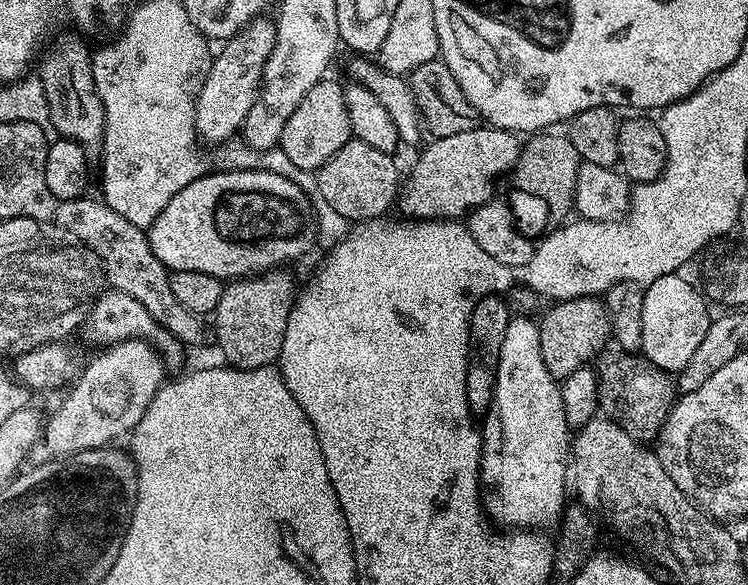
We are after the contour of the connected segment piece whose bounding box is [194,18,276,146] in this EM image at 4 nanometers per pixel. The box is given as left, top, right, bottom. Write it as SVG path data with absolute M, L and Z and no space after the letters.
M257 18L250 21L243 29L226 41L224 48L215 53L212 65L206 69L208 76L204 85L199 85L196 96L196 134L201 141L209 140L212 146L219 146L231 139L243 129L246 114L250 114L250 106L254 106L260 94L260 79L266 66L266 58L270 58L270 50L274 50L276 26L271 19Z

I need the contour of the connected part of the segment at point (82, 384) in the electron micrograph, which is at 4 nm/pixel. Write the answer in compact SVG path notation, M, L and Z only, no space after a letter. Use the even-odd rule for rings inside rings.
M123 340L117 344L107 345L92 361L83 365L74 383L63 393L64 401L52 412L52 417L43 421L42 439L38 451L44 458L63 458L72 456L82 450L103 448L111 445L119 436L127 437L133 428L138 426L142 414L146 414L146 406L154 398L160 385L165 383L166 365L163 356L156 351L147 340Z

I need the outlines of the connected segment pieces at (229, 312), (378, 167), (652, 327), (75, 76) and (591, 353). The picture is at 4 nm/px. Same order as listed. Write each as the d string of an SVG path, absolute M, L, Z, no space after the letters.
M288 270L261 272L251 278L233 280L223 285L214 311L216 340L233 368L267 368L280 359L282 338L286 338L288 315L298 295L298 287Z
M355 138L348 140L330 162L326 162L315 173L316 188L320 191L320 196L348 222L363 222L366 220L379 220L385 215L388 207L395 205L398 200L398 189L401 187L402 180L398 175L396 177L396 164L392 161L393 157L382 150L374 150L374 146L366 146L366 142Z
M675 272L668 273L665 276L658 278L652 284L647 285L643 289L644 301L642 302L642 342L640 343L640 352L642 355L648 359L648 361L653 364L654 367L660 369L662 372L669 374L678 374L686 366L686 362L690 362L690 358L694 358L694 350L698 350L698 345L701 344L702 338L706 338L706 330L710 323L710 315L708 316L708 308L704 305L706 303L705 297L702 295L700 297L700 292L691 284L688 280L683 280L683 275L677 274Z
M78 36L60 41L44 58L39 80L44 86L51 118L51 129L59 137L78 142L85 151L99 151L104 143L105 108L94 86L92 59Z
M595 296L562 300L551 306L553 308L538 320L542 362L546 362L546 370L550 370L552 377L559 382L574 370L591 365L609 347L612 327L605 301Z

